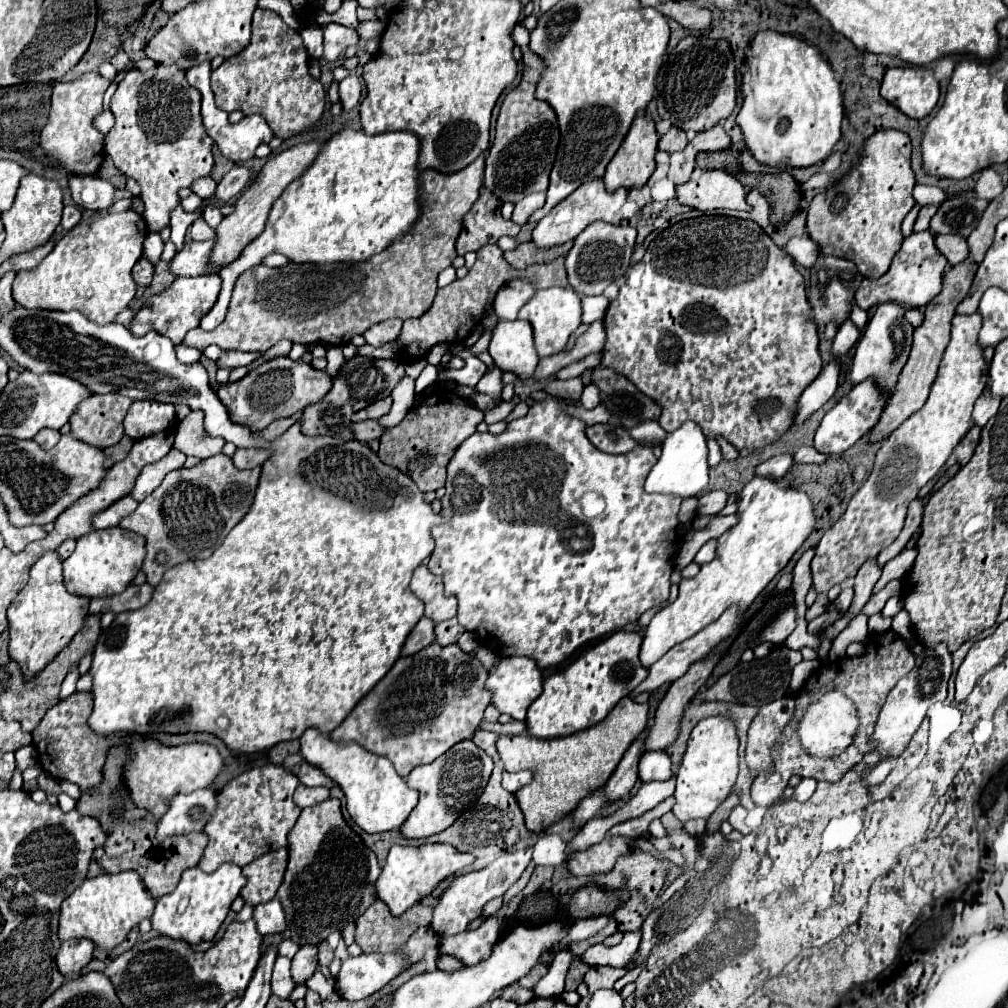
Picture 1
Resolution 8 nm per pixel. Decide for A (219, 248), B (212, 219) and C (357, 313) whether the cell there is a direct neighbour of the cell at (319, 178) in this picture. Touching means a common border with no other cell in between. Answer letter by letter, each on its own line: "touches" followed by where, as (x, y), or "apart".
A: touches (271, 208)
B: apart
C: touches (376, 253)

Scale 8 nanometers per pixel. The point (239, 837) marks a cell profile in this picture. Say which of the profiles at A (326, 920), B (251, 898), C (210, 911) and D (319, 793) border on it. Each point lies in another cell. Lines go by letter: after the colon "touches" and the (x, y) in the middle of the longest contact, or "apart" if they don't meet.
A: touches (292, 827)
B: touches (262, 855)
C: touches (218, 867)
D: touches (293, 800)

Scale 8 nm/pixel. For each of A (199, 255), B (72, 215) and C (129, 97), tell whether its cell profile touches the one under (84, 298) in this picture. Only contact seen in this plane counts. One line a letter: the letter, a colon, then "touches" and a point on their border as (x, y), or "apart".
A: apart
B: touches (73, 226)
C: touches (146, 223)

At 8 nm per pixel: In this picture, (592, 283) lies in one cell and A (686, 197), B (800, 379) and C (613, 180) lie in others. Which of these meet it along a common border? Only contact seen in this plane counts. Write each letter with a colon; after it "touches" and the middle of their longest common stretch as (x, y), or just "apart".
A: apart
B: touches (625, 274)
C: apart

